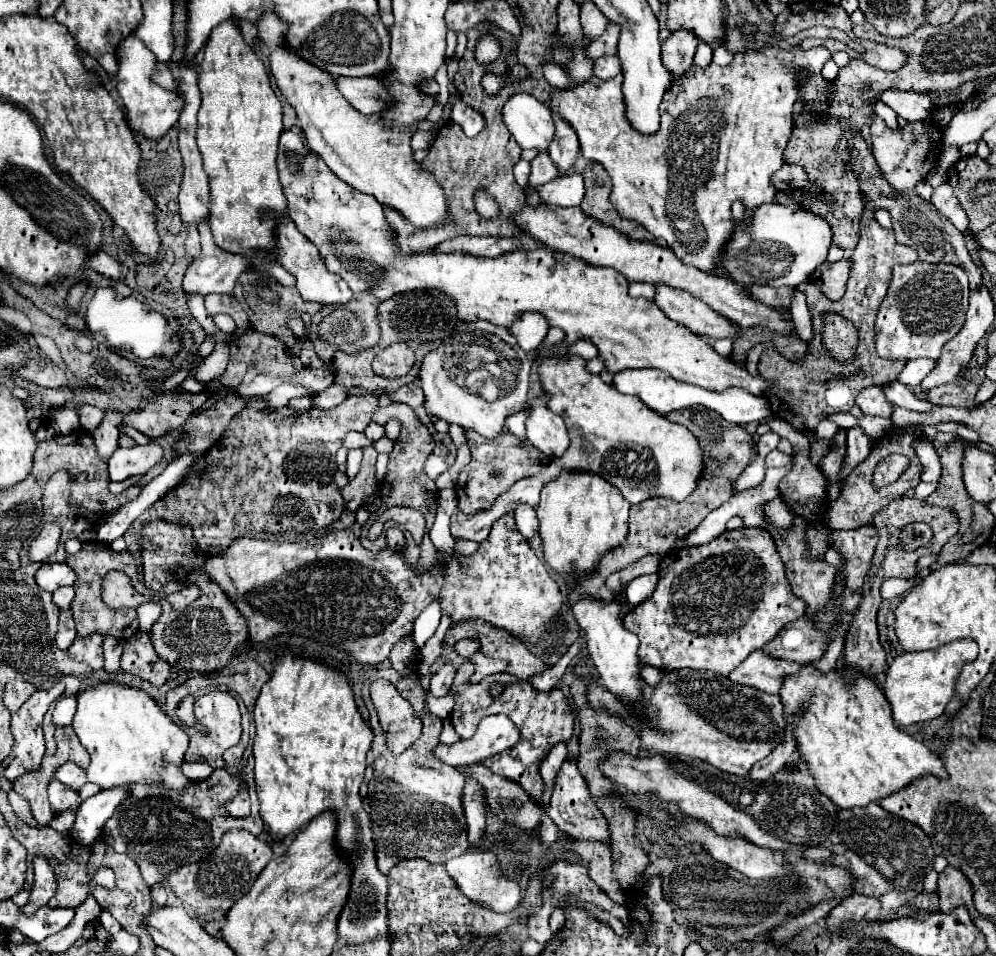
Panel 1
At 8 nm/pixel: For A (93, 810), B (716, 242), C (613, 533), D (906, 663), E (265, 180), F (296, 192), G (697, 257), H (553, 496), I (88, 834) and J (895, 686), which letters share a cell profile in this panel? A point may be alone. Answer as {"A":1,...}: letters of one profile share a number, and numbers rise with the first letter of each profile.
{"A":1,"B":2,"C":3,"D":4,"E":5,"F":6,"G":2,"H":3,"I":1,"J":4}

